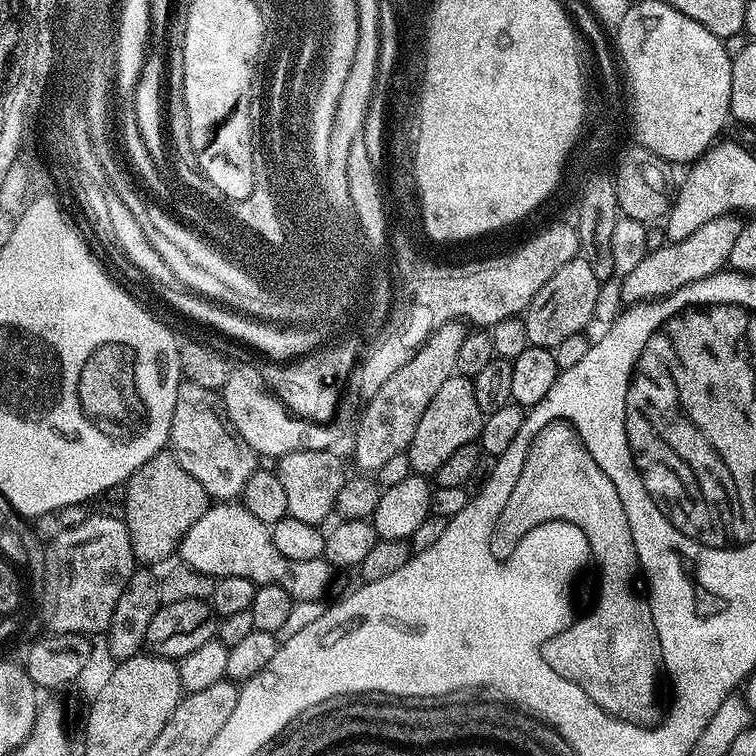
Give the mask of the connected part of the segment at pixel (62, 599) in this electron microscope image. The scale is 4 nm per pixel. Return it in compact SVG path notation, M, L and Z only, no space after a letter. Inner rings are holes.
M88 514L81 525L64 529L58 538L47 543L45 562L48 624L56 629L72 628L81 634L107 633L114 606L118 606L126 582L138 568L124 521L109 514Z

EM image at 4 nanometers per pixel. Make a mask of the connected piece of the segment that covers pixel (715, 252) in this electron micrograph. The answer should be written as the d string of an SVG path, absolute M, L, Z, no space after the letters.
M737 213L719 215L703 226L698 226L690 237L675 240L660 250L647 253L640 263L622 278L621 298L625 305L631 306L650 299L668 296L674 290L684 285L701 281L721 271L728 263L731 247L741 234L745 221Z

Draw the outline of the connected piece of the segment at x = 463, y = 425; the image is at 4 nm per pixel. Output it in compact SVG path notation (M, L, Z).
M459 374L446 378L414 429L414 439L410 441L406 453L412 472L425 478L435 474L438 466L442 466L454 450L473 443L479 437L485 417L485 412L478 406L478 398L474 398L471 379Z

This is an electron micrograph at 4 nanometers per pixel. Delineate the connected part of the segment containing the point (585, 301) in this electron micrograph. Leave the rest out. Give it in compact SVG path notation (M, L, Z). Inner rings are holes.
M579 254L566 262L566 266L559 268L554 273L554 278L550 278L550 282L546 282L546 286L542 286L538 294L534 294L528 311L523 313L529 345L534 348L555 349L570 334L585 331L587 324L593 323L594 304L601 283L598 278L594 278L594 269L590 267L590 262L586 262Z

